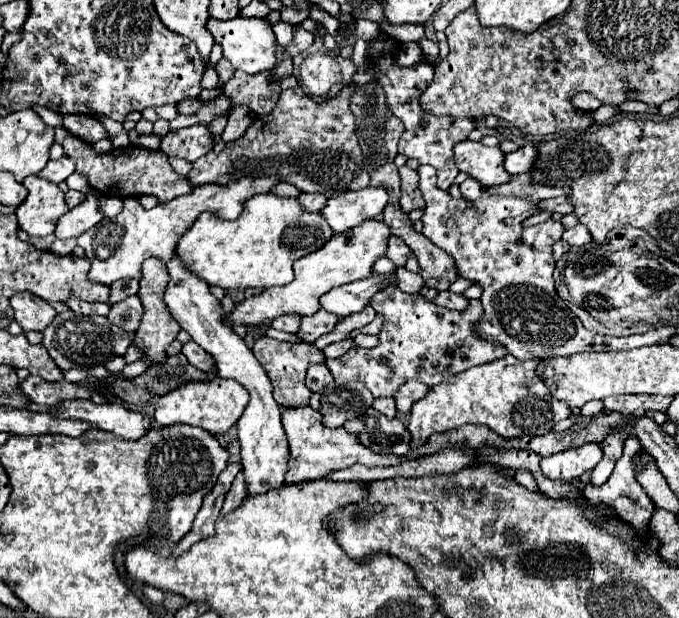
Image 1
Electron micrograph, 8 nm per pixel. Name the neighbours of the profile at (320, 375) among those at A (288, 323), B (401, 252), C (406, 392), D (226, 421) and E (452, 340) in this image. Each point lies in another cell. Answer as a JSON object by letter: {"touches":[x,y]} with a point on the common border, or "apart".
{"A":"apart","B":"apart","C":"apart","D":"apart","E":{"touches":[329,371]}}

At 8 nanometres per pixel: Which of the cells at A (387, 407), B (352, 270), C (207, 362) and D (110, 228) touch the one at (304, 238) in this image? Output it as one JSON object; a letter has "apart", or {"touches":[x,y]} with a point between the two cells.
{"A":"apart","B":{"touches":[298,260]},"C":"apart","D":{"touches":[219,215]}}

